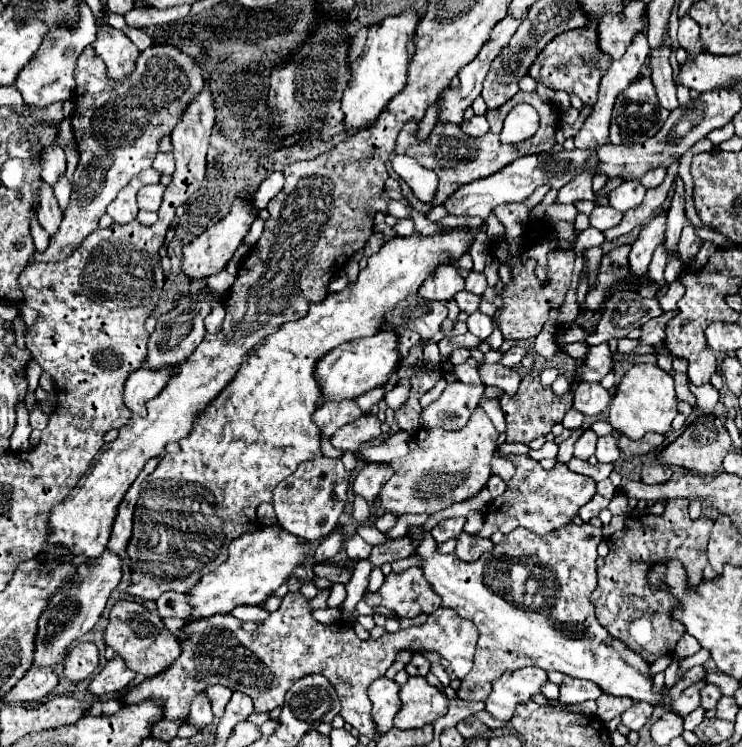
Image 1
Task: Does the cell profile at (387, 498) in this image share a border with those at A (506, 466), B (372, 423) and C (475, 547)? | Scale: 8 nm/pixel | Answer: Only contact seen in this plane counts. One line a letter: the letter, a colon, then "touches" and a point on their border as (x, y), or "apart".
A: touches (490, 463)
B: apart
C: apart

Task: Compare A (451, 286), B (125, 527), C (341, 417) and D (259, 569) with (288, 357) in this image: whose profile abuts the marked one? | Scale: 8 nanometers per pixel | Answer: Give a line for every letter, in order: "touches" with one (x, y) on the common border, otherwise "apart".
A: touches (433, 274)
B: touches (136, 502)
C: touches (318, 429)
D: touches (225, 559)

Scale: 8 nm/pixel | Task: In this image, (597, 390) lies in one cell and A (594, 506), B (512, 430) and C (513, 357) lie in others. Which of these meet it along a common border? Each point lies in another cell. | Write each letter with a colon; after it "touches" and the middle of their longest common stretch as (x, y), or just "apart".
A: apart
B: touches (572, 397)
C: apart

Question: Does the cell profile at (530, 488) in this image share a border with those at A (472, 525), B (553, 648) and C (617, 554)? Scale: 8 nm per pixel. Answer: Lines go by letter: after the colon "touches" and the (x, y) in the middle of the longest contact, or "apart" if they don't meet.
A: touches (481, 527)
B: touches (537, 533)
C: apart

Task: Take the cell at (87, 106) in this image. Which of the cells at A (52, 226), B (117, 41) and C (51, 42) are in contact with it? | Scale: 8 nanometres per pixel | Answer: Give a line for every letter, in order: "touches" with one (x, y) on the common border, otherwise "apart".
A: touches (59, 225)
B: touches (105, 66)
C: touches (74, 68)

